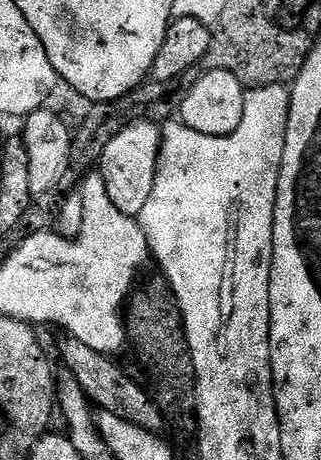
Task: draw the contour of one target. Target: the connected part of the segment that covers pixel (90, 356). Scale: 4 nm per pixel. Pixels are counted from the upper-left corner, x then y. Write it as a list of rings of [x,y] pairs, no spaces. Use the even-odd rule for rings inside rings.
[[[69,336],[66,339],[61,346],[61,354],[65,357],[66,364],[73,369],[70,370],[72,377],[77,379],[98,411],[119,416],[144,430],[161,432],[166,415],[152,393],[148,394],[131,375],[124,374],[113,363],[116,361],[110,355],[95,352],[95,348],[87,348],[87,344],[83,344],[78,338]]]

